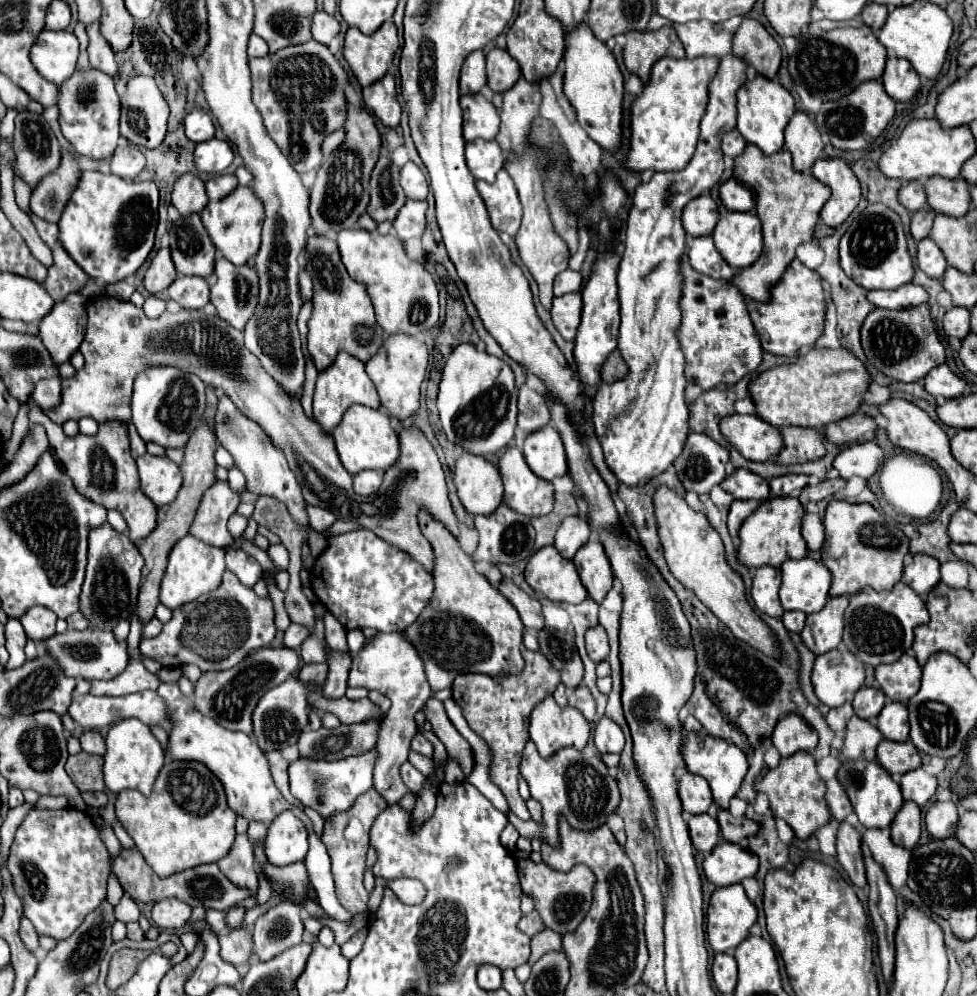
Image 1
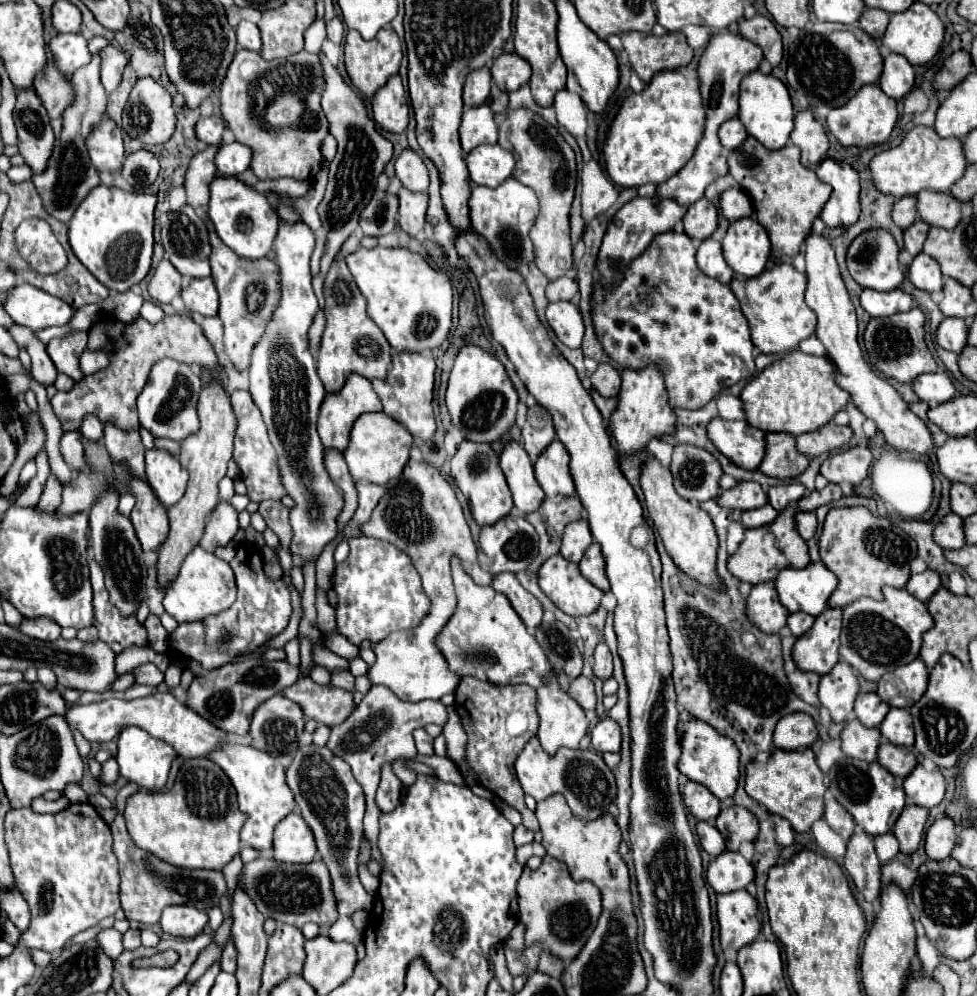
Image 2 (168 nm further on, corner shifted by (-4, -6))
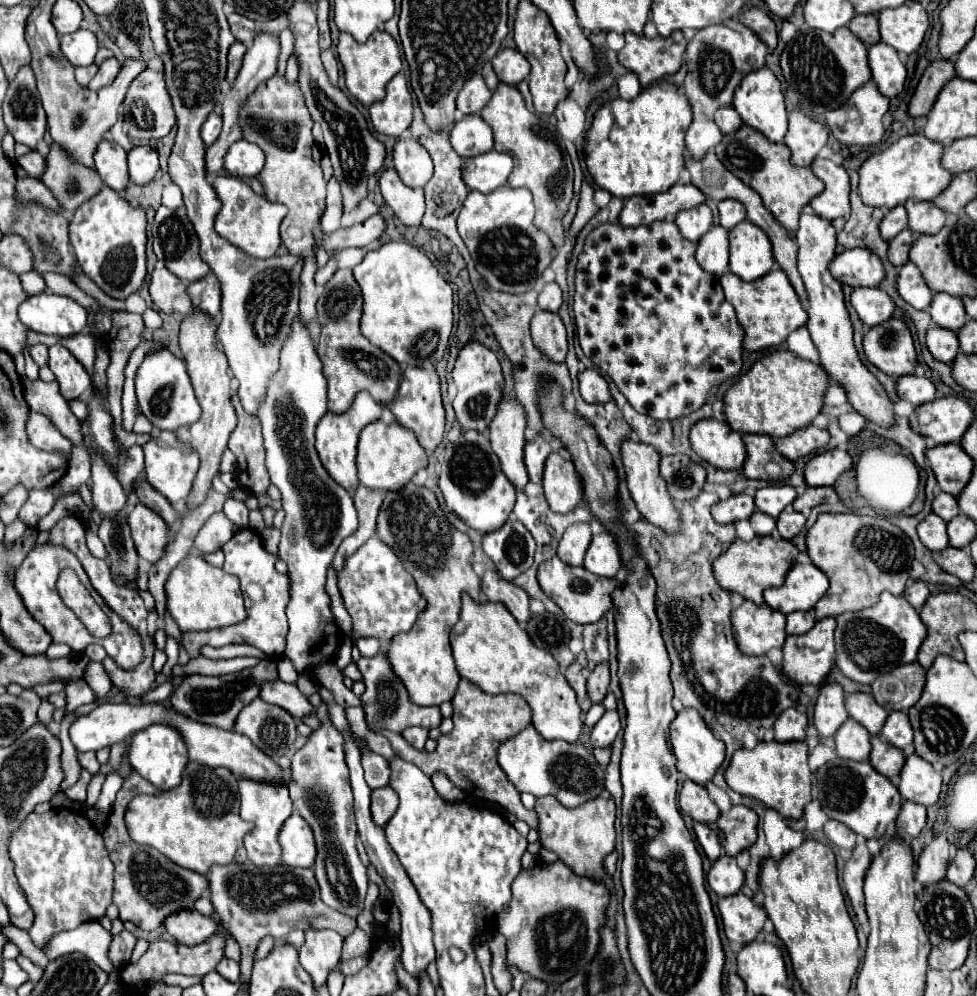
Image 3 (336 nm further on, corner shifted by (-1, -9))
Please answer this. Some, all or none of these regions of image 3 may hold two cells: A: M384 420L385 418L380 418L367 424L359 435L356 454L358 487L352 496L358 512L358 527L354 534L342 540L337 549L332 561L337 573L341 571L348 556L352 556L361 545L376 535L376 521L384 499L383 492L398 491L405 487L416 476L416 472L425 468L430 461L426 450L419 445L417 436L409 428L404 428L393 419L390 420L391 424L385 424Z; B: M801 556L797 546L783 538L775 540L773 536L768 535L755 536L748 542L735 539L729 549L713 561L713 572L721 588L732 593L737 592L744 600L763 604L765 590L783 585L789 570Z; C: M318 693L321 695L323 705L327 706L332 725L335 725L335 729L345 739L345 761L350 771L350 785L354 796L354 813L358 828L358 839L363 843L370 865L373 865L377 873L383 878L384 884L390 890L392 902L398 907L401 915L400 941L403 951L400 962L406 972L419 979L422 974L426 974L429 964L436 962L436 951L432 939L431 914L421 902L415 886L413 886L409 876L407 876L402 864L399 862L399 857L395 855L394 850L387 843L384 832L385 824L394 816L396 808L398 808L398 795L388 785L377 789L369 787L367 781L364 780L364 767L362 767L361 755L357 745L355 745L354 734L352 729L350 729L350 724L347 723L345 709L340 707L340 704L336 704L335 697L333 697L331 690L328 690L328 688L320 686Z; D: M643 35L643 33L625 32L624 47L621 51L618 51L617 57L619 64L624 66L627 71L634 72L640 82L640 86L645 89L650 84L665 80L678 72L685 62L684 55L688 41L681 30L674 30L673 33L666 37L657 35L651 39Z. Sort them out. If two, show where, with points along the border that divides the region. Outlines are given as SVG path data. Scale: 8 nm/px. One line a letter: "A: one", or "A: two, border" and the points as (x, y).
A: two, border (358, 484), (361, 483), (382, 492)
B: one
C: two, border (372, 789), (369, 805), (371, 818), (379, 826), (383, 827)
D: one

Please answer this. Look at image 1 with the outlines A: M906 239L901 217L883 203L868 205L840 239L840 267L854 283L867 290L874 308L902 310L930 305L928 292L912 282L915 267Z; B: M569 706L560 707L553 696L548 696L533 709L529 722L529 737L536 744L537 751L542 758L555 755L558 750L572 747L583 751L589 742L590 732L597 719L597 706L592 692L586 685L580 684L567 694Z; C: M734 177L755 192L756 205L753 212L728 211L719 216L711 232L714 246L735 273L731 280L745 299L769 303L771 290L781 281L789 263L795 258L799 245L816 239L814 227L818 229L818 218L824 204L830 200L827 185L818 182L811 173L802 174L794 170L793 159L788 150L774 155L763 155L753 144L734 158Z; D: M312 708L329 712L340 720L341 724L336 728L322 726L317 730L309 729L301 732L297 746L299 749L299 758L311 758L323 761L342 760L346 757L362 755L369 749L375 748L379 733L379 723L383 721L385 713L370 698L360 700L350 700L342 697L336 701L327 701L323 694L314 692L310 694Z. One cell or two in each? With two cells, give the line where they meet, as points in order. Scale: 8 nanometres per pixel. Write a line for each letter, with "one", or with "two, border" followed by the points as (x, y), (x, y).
A: two, border (911, 282), (896, 288), (867, 291)
B: two, border (569, 706), (573, 706), (592, 726)
C: two, border (754, 211), (761, 226), (763, 248), (759, 257), (754, 262), (740, 269)
D: two, border (379, 722), (366, 721), (351, 725), (341, 724)

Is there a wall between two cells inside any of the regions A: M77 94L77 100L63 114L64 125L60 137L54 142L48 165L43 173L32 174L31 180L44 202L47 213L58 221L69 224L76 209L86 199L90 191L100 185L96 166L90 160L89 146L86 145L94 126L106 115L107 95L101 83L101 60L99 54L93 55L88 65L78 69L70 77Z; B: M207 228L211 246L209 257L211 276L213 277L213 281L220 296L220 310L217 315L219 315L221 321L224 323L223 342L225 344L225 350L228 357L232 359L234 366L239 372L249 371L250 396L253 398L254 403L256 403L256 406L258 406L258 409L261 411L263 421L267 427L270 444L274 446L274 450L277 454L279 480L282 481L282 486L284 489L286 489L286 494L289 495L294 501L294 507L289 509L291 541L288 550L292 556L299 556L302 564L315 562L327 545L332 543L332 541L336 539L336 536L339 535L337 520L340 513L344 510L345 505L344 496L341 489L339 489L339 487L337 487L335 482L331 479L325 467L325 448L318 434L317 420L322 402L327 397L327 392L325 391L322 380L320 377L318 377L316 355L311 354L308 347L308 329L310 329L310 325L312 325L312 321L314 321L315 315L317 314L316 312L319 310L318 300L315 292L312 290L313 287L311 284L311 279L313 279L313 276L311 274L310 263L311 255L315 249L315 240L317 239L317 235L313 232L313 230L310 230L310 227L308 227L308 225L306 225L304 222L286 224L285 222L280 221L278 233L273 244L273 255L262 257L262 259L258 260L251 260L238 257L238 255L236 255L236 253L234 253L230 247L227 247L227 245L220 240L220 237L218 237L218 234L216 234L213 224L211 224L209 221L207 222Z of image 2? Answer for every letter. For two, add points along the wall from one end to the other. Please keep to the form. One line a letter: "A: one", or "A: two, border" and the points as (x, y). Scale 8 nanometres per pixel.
A: one
B: two, border (273, 254), (279, 268), (280, 299), (265, 327), (264, 334), (252, 350), (248, 370)

